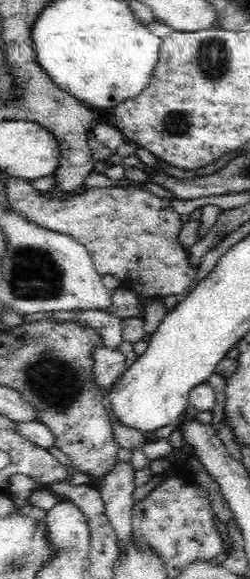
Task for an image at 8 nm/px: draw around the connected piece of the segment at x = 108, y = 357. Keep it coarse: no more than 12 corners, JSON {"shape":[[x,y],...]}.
{"shape":[[95,347],[93,374],[103,397],[125,369],[119,348]]}

